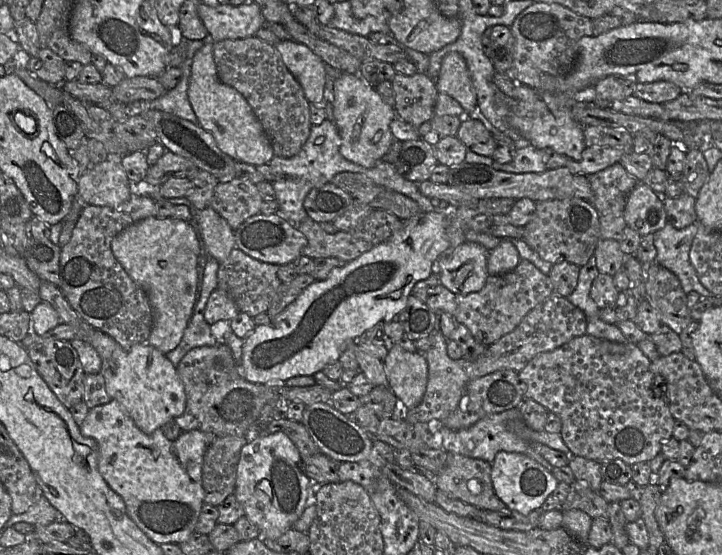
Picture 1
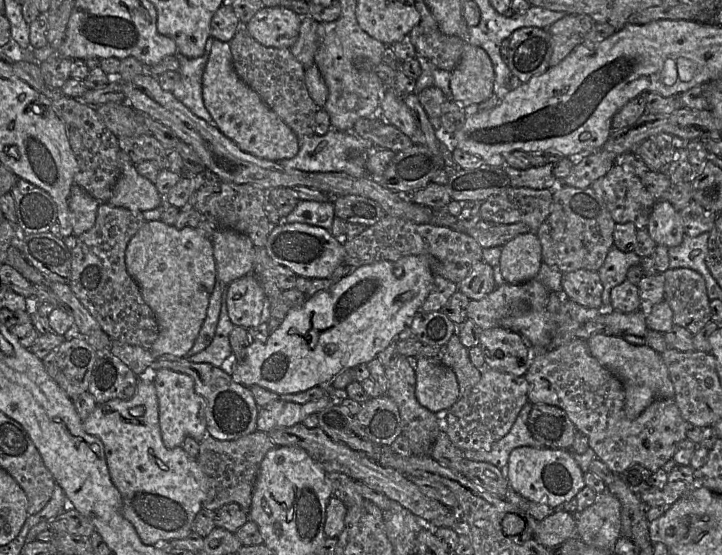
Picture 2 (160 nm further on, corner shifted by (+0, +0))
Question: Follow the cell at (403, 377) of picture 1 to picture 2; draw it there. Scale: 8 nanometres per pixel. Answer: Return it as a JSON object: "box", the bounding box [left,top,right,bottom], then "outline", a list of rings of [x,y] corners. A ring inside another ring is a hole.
{"box":[414,358,459,413],"outline":[[[439,358],[414,359],[418,402],[436,413],[448,411],[459,399],[459,385],[455,373]]]}

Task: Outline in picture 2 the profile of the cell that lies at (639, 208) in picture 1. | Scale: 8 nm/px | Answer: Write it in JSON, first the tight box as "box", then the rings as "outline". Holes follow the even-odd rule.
{"box":[646,199,685,248],"outline":[[[664,199],[654,204],[646,230],[657,245],[668,248],[679,246],[685,236],[684,224],[679,211]]]}

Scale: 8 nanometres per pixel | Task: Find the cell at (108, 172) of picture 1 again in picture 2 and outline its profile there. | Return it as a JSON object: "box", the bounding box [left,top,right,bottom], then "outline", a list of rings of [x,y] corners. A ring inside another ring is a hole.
{"box":[107,162,166,212],"outline":[[[129,162],[123,165],[107,203],[114,207],[143,212],[157,208],[164,201],[166,198],[155,185],[138,174],[135,164]]]}

